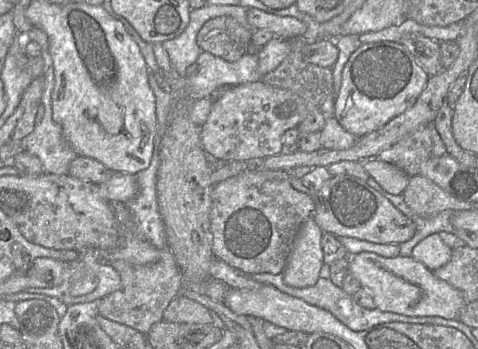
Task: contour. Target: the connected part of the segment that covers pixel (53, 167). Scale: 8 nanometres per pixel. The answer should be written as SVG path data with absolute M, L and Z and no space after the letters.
M47 66L43 74L44 87L41 103L44 115L33 131L21 140L25 152L39 158L43 173L68 175L71 162L78 156L68 144L62 128L52 118L51 95L54 86L54 70Z

